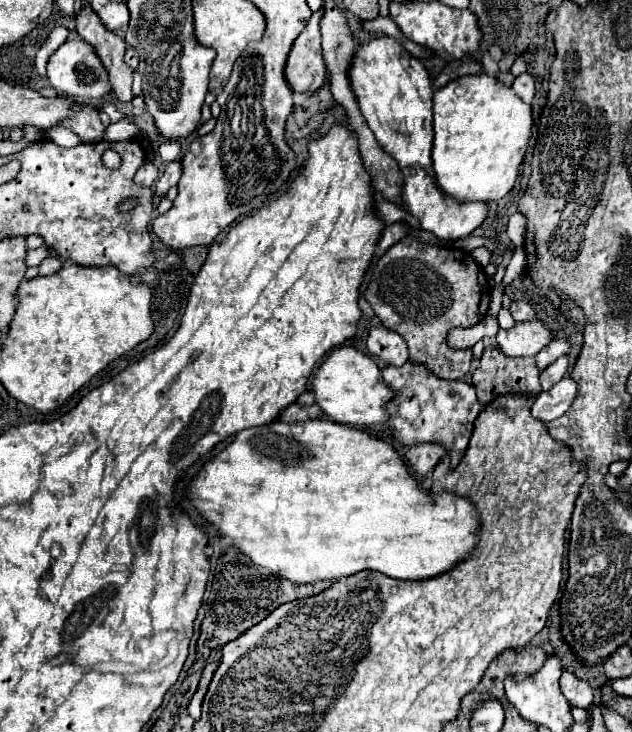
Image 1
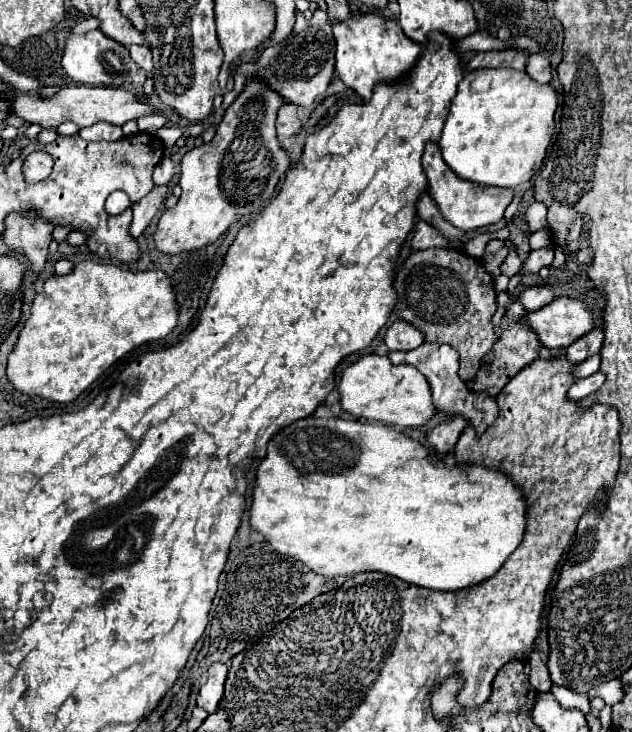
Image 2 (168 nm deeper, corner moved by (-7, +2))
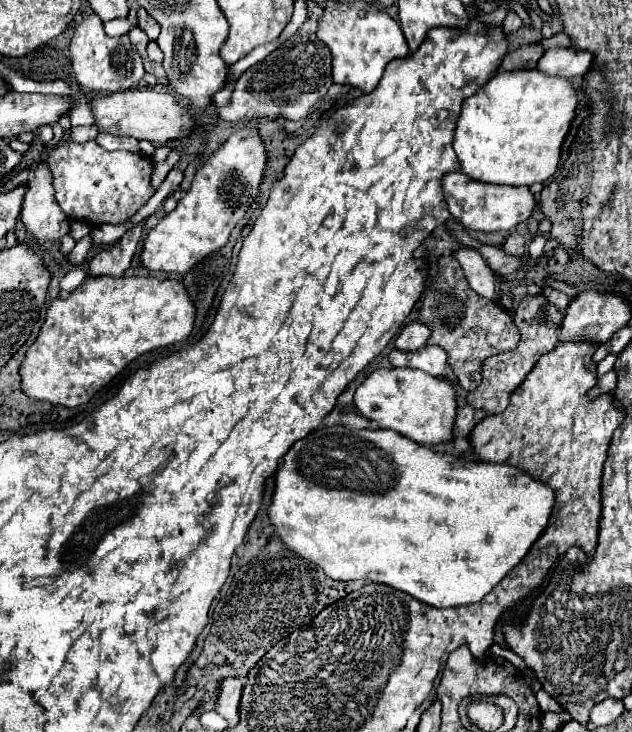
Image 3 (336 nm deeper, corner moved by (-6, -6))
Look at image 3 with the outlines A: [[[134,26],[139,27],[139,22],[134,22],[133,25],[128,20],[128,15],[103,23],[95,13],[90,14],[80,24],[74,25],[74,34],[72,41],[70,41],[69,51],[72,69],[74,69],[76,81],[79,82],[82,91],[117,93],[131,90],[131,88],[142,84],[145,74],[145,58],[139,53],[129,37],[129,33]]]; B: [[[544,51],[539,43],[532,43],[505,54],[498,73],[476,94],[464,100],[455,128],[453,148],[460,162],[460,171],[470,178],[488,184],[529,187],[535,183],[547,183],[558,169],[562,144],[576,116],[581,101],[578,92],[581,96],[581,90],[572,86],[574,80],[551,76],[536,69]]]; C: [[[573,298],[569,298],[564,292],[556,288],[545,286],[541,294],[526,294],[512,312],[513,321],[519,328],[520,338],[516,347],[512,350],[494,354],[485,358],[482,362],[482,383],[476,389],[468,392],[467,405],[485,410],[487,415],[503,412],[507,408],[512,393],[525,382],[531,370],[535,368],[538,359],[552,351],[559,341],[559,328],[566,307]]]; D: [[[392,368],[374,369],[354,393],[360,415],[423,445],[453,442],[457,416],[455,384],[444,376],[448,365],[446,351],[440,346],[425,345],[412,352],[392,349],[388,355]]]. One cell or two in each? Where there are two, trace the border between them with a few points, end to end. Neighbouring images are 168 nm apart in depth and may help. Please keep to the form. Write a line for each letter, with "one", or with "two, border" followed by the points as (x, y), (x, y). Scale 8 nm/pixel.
A: two, border (104, 23), (104, 32), (110, 36), (123, 33), (128, 34)
B: two, border (535, 68), (504, 69), (499, 71)
C: two, border (541, 294), (553, 303), (564, 311)
D: two, border (393, 367), (414, 367), (433, 375), (442, 375)

